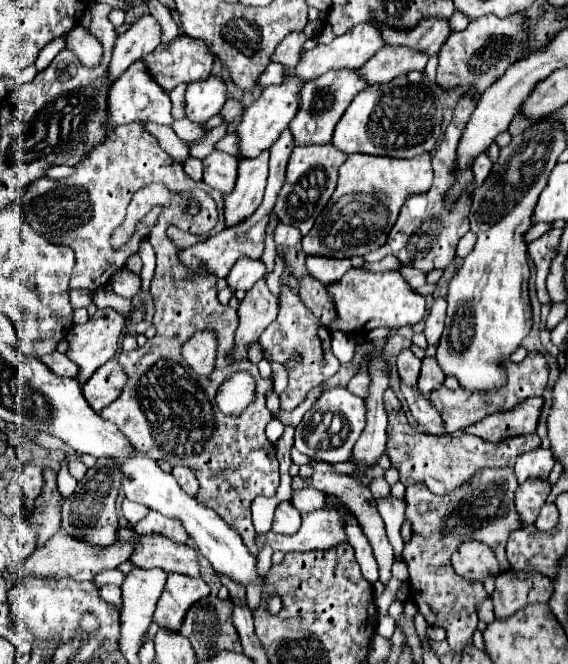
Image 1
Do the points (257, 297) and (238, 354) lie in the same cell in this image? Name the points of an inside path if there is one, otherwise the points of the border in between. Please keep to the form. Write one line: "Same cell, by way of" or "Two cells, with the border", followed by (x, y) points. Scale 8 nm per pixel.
Same cell, by way of (249, 305)

